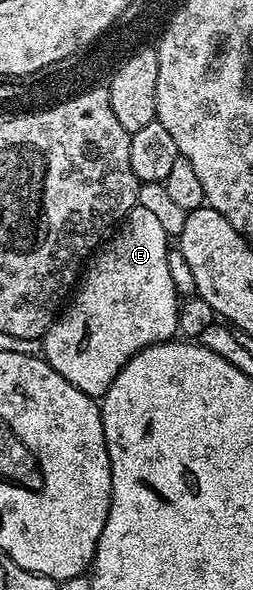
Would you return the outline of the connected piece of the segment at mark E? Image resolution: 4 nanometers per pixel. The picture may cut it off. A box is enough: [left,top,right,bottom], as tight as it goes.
[43,206,179,399]

